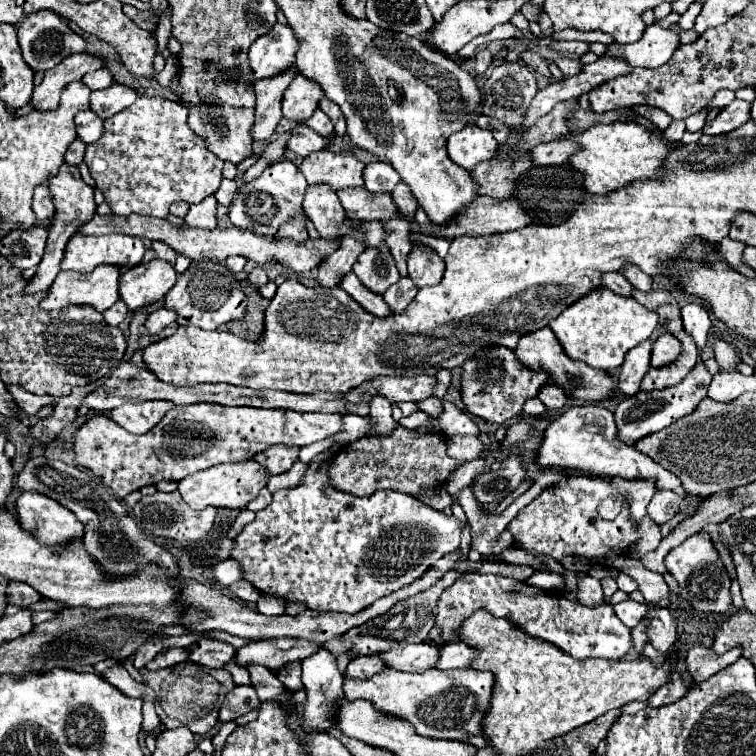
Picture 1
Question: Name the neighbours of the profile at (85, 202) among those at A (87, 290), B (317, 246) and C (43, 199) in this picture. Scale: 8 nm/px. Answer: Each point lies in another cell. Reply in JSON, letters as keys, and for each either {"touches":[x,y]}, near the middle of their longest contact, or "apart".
{"A":{"touches":[53,281]},"B":{"touches":[84,223]},"C":{"touches":[51,198]}}

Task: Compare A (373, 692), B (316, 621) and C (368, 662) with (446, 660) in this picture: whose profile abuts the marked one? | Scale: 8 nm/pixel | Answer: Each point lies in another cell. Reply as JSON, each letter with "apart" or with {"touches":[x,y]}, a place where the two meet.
{"A":{"touches":[452,668]},"B":"apart","C":"apart"}

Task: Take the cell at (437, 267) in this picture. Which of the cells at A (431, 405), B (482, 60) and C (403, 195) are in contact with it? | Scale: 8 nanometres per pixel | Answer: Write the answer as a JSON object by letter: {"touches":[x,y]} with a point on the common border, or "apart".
{"A":"apart","B":"apart","C":"apart"}

